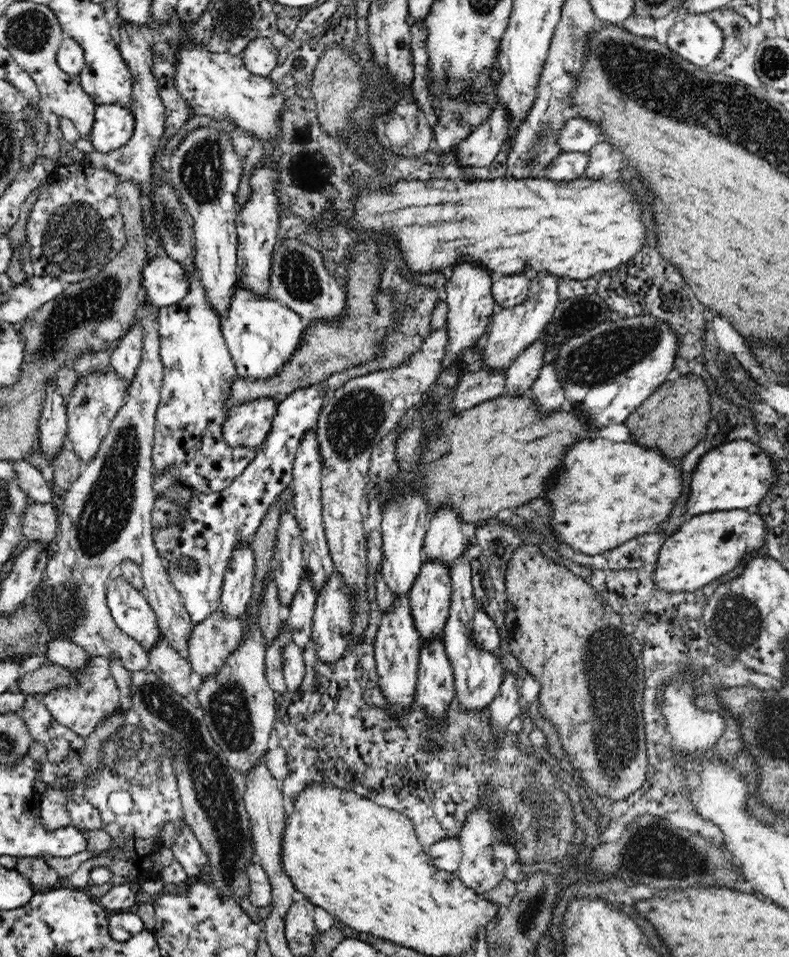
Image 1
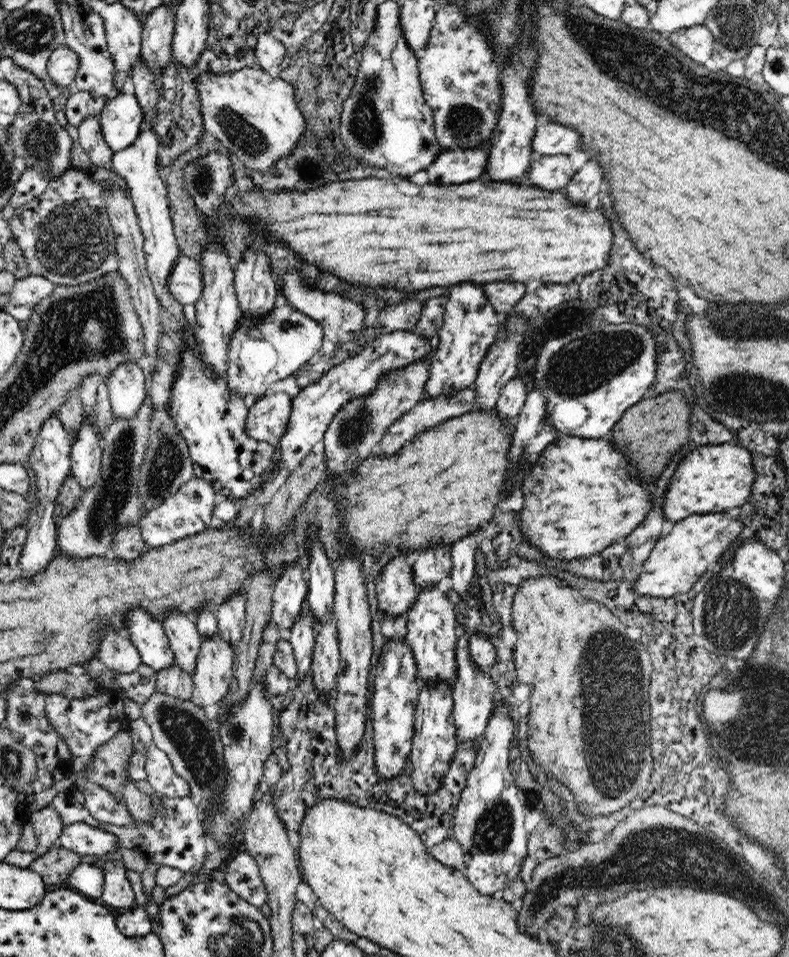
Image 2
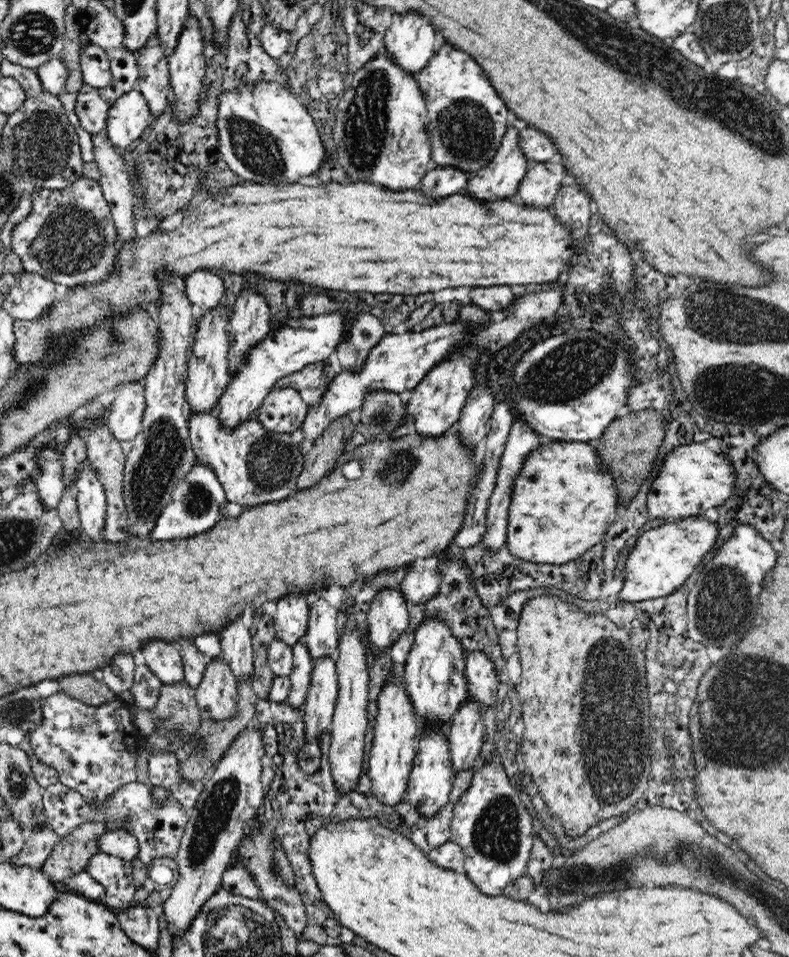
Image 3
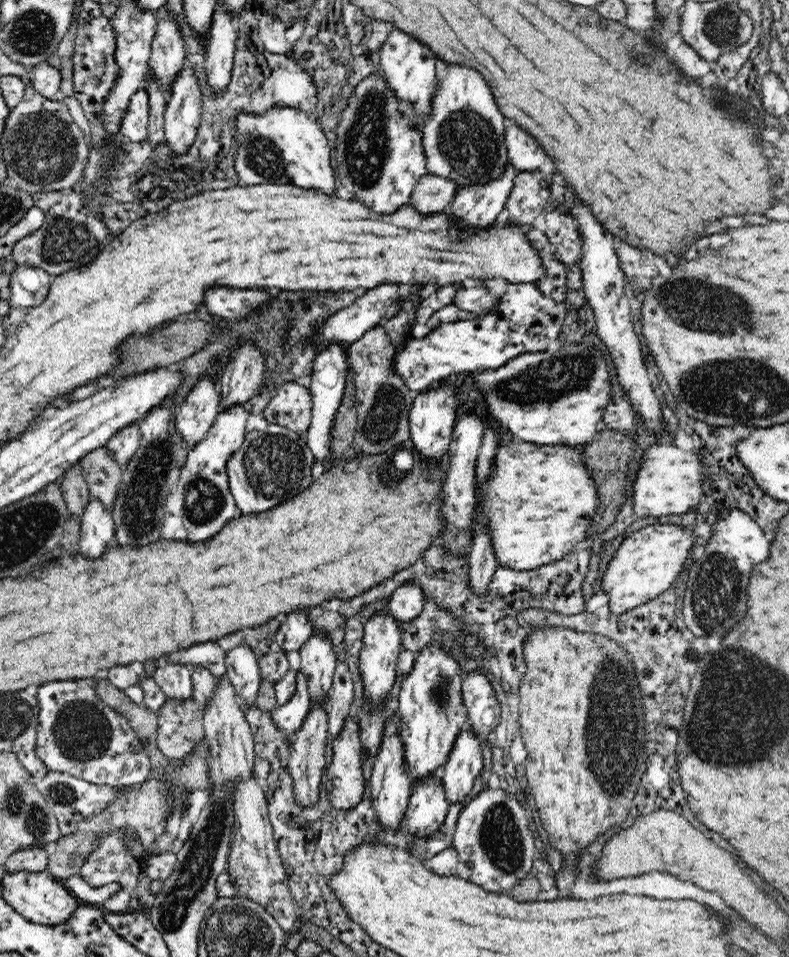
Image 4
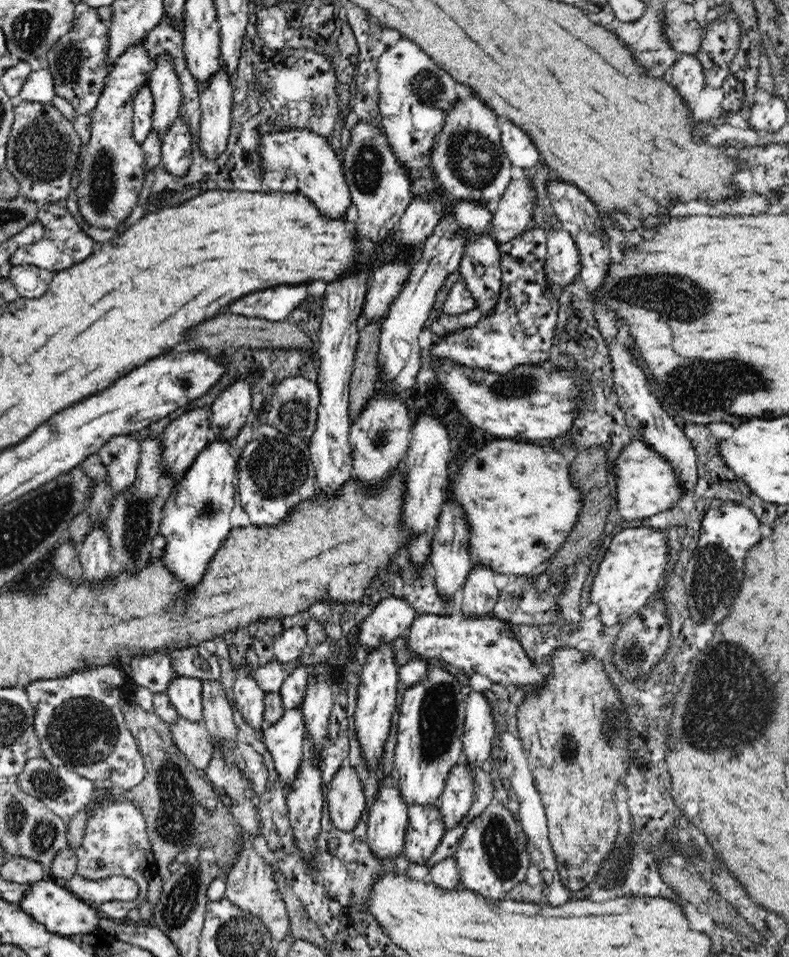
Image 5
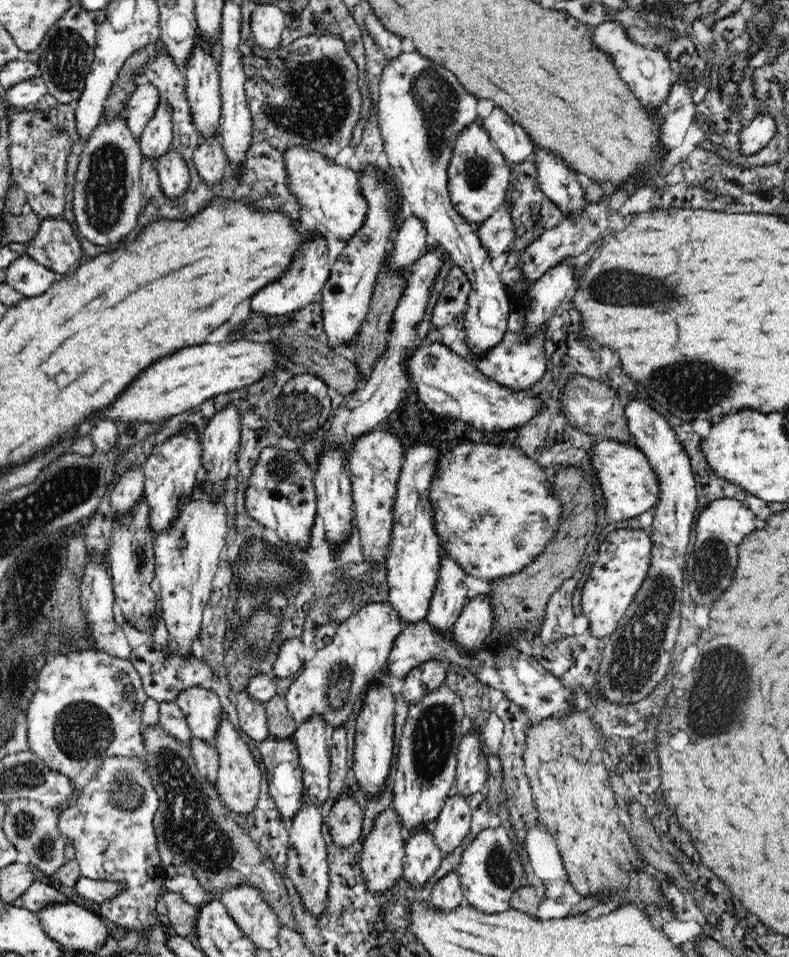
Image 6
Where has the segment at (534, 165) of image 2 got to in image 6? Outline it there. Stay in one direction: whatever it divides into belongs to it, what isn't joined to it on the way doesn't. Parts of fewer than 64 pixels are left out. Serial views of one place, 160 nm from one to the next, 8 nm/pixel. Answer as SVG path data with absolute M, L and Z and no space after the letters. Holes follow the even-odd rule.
M506 201L497 208L492 216L478 226L476 233L484 249L488 251L490 260L508 250L510 242L514 240L514 223L512 223L512 215L510 215Z

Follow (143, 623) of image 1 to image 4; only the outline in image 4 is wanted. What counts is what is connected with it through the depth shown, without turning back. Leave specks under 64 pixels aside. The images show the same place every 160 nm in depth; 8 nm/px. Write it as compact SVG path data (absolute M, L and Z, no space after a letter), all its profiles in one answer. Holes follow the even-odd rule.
M167 656L157 659L153 679L166 693L167 698L192 699L193 686L191 668L180 662L170 661Z

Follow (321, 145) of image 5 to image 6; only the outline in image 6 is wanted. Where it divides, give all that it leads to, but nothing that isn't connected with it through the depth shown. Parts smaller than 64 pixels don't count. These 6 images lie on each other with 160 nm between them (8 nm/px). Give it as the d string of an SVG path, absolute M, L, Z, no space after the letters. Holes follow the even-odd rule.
M302 145L290 146L283 156L287 172L287 187L301 206L302 224L306 228L334 236L347 243L366 218L368 201L362 196L358 173L330 161L326 155Z

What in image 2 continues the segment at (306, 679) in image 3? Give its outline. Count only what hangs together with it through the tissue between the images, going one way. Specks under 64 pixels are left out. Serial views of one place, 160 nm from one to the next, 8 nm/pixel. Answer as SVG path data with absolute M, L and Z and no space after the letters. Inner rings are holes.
M304 601L298 618L292 623L289 632L285 635L287 641L292 645L298 669L293 684L299 683L303 676L311 670L316 631L314 617L308 611L308 603Z

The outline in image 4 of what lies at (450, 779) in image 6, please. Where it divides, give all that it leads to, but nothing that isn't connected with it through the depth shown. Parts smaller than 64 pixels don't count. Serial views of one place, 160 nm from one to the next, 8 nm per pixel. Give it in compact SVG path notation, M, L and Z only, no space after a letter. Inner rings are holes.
M426 645L416 653L412 670L404 676L399 691L399 706L396 714L400 718L402 743L404 743L404 761L408 763L408 773L413 783L428 775L436 775L446 764L448 754L451 753L458 734L466 727L467 714L461 691L463 681L460 662L456 661L442 646Z

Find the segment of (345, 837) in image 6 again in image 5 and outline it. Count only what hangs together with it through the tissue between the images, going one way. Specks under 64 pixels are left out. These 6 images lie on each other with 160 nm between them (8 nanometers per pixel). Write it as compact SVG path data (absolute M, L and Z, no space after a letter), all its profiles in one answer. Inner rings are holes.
M349 764L340 767L324 795L334 826L343 831L354 830L366 810L364 787L356 769Z

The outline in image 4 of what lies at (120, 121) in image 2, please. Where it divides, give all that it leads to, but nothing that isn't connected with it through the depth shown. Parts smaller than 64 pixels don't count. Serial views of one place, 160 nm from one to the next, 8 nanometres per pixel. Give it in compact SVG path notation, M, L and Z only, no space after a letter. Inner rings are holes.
M138 89L131 97L128 112L119 126L119 136L123 140L140 142L147 138L150 106L145 89Z

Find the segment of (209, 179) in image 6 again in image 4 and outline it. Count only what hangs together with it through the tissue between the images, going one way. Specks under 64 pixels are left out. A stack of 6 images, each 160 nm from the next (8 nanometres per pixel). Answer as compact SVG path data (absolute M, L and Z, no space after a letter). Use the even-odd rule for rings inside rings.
M217 5L209 28L210 38L208 38L204 67L206 67L206 84L216 93L230 82L234 66L237 29L230 14L225 6Z

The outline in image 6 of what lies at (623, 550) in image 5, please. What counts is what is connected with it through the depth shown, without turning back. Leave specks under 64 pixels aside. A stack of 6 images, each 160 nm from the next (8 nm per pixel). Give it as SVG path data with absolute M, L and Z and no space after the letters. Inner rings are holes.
M618 529L608 533L599 544L598 561L582 589L581 612L588 617L590 633L596 638L607 638L616 630L626 608L646 581L650 568L652 541L642 529Z

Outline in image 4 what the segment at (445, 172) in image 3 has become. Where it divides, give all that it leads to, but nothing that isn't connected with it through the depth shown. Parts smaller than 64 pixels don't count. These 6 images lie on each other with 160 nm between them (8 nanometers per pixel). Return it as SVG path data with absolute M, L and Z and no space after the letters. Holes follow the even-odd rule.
M426 173L414 187L409 202L422 214L448 211L460 186L448 177Z

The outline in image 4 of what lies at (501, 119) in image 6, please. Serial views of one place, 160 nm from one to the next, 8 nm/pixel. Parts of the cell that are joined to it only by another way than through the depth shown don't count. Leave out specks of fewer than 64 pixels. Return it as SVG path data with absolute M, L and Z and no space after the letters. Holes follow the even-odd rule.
M520 126L505 128L504 138L509 162L518 172L536 171L546 162L548 153L536 142L534 136L530 136Z

